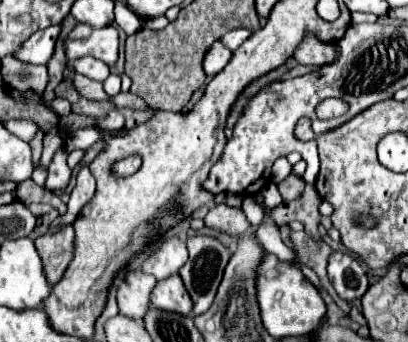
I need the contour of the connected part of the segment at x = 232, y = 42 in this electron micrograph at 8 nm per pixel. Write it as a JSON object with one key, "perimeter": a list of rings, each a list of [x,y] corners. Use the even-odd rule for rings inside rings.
{"perimeter":[[[238,28],[238,30],[228,32],[228,34],[226,34],[226,36],[222,36],[220,40],[224,42],[224,46],[226,46],[226,48],[230,48],[230,50],[234,52],[234,50],[236,50],[236,48],[238,48],[238,46],[240,46],[240,44],[250,36],[250,34],[252,34],[252,32],[250,32],[248,28]]]}

